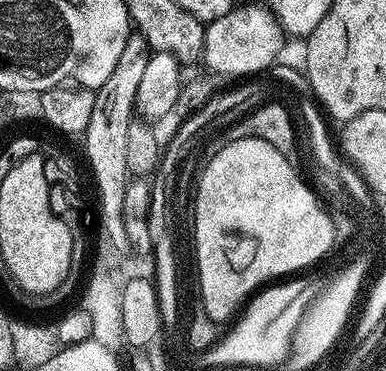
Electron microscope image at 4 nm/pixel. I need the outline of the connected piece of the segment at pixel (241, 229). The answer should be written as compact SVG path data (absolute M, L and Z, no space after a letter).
M244 139L231 142L219 155L205 161L203 167L205 170L200 170L195 181L195 200L191 205L195 209L193 241L200 246L200 308L206 318L229 317L233 305L257 285L257 281L265 281L265 277L273 277L273 273L285 273L285 269L297 269L297 265L305 265L305 261L313 261L313 257L321 257L325 245L329 245L329 224L334 218L305 186L306 178L293 176L289 165L269 145Z

